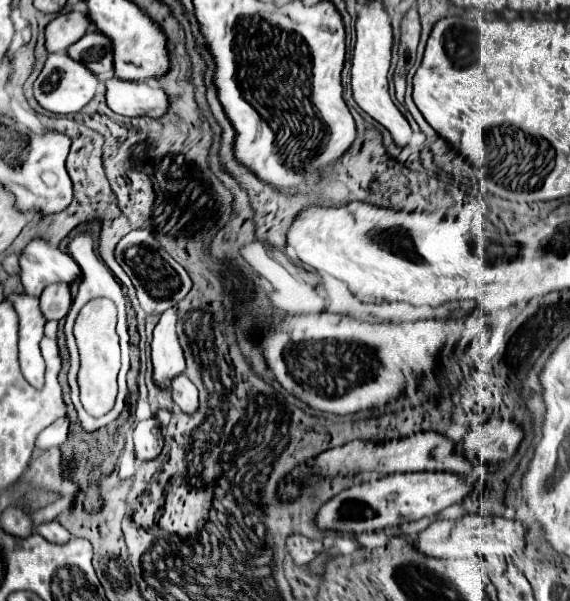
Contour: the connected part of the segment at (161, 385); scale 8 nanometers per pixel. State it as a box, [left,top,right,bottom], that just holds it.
[151,309,185,391]

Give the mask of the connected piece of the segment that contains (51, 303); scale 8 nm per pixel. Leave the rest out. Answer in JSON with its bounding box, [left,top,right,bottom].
[41,283,71,319]

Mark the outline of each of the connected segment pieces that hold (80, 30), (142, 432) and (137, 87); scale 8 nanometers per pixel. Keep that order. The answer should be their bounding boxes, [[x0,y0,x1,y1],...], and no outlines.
[[45,11,89,53],[133,417,163,461],[105,81,169,117]]

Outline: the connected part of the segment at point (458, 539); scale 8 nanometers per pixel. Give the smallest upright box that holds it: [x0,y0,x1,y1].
[413,515,525,559]

